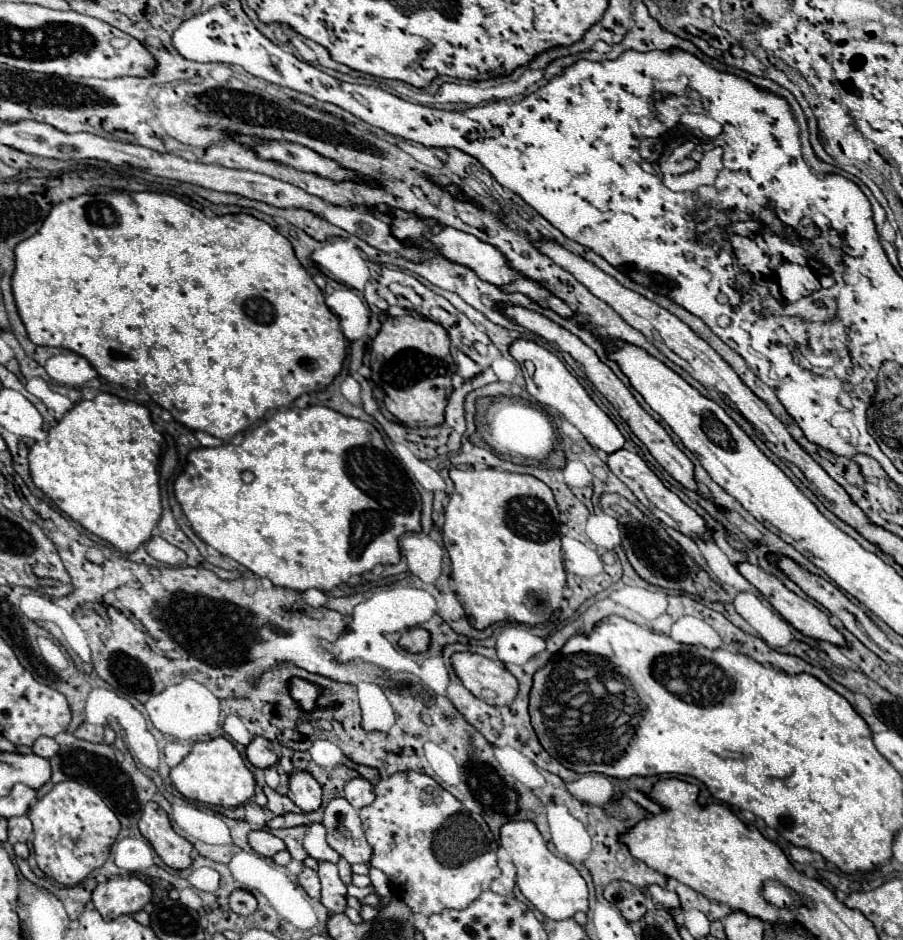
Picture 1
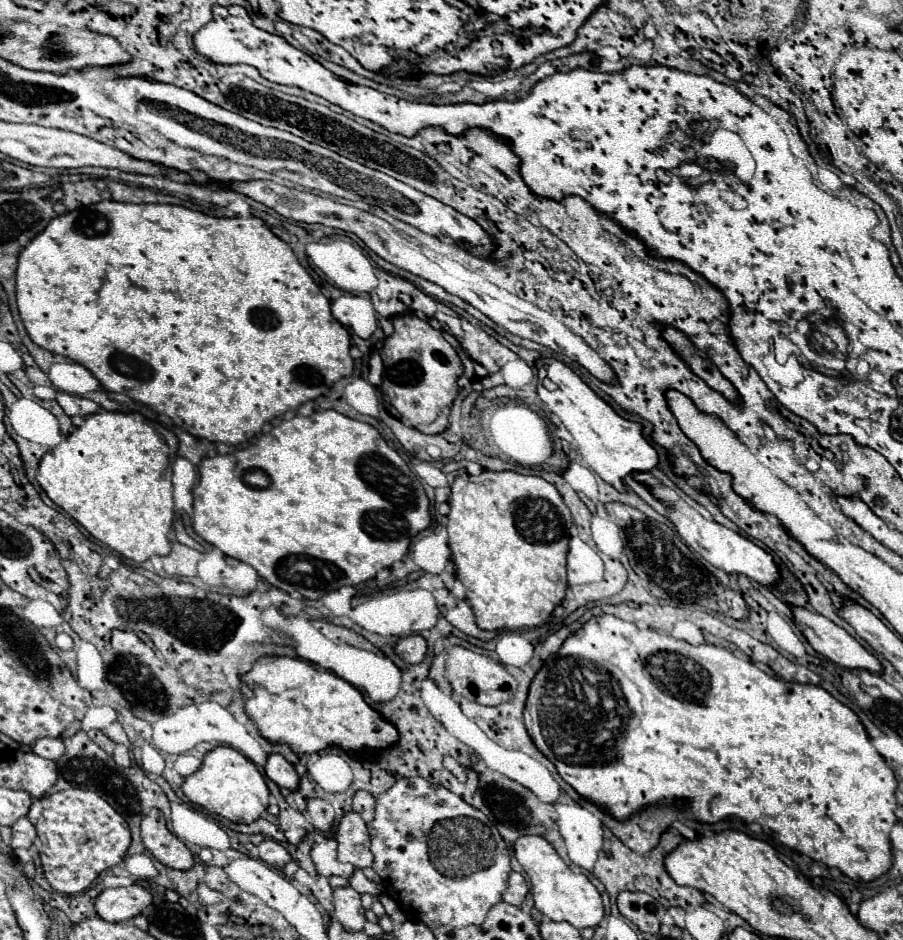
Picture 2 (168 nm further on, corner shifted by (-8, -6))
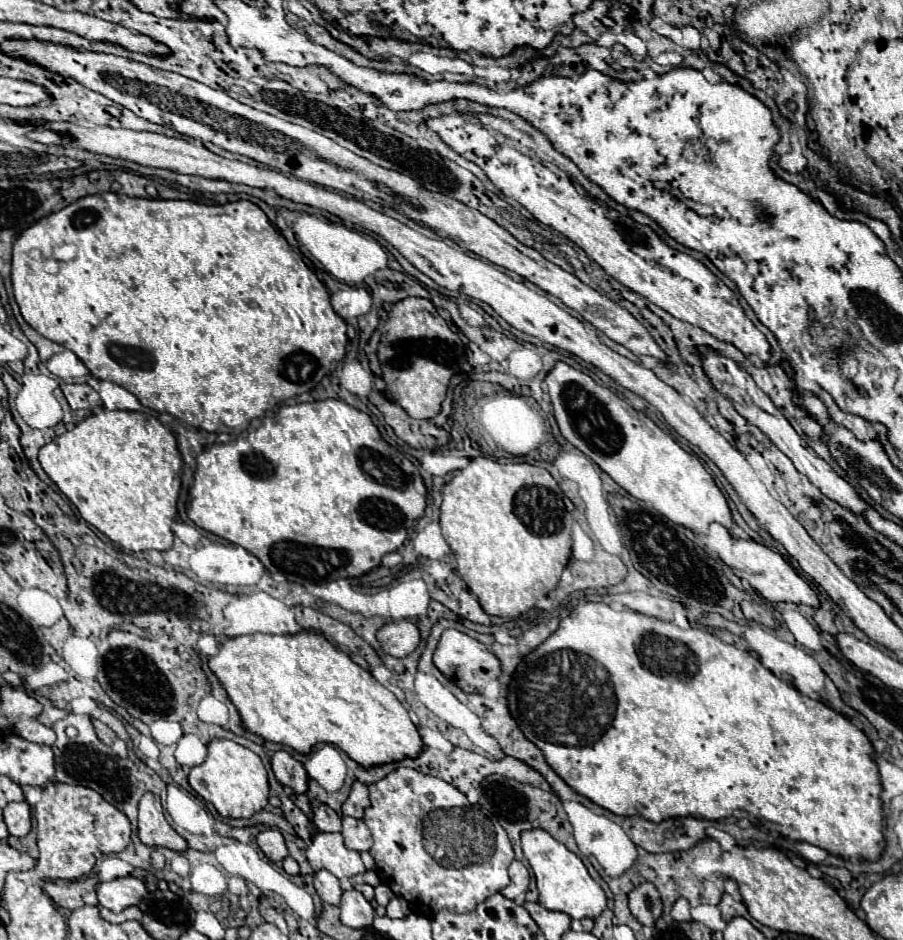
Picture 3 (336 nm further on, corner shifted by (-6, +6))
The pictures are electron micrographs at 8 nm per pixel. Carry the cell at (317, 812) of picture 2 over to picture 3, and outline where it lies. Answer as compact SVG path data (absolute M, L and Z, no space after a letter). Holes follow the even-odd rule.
M320 804L314 812L312 822L316 824L316 828L320 832L340 832L342 824L340 824L340 816L328 806L328 804Z

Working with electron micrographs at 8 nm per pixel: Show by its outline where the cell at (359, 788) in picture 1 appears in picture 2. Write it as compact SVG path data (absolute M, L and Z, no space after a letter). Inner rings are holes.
M358 790L356 796L354 796L354 802L352 802L352 808L366 820L370 822L374 818L374 806L376 806L376 798L366 792L366 790Z

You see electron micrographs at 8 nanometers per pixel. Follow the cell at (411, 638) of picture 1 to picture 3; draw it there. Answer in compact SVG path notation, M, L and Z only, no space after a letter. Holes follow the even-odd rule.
M398 620L398 622L388 622L380 628L376 634L384 652L396 658L404 658L416 650L420 644L420 632L418 626L410 620Z

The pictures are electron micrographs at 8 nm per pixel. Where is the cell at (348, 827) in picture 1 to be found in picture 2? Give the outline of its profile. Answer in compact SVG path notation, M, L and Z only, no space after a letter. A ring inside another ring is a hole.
M348 812L336 830L338 840L338 860L348 862L354 868L370 868L372 866L372 852L370 852L370 836L366 822L360 818L358 812Z

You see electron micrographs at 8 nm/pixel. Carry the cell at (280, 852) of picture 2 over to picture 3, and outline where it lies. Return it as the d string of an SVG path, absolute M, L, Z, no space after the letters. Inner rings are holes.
M268 828L264 832L258 834L256 838L260 850L272 860L272 862L282 862L286 856L288 856L288 848L286 848L286 842L284 842L284 836L280 830L276 828Z

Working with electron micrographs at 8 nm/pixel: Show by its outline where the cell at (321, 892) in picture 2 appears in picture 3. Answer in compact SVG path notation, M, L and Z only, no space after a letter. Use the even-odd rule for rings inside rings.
M316 870L314 872L314 888L326 904L334 904L334 906L340 904L342 888L340 888L340 882L334 874L330 874L326 870Z

